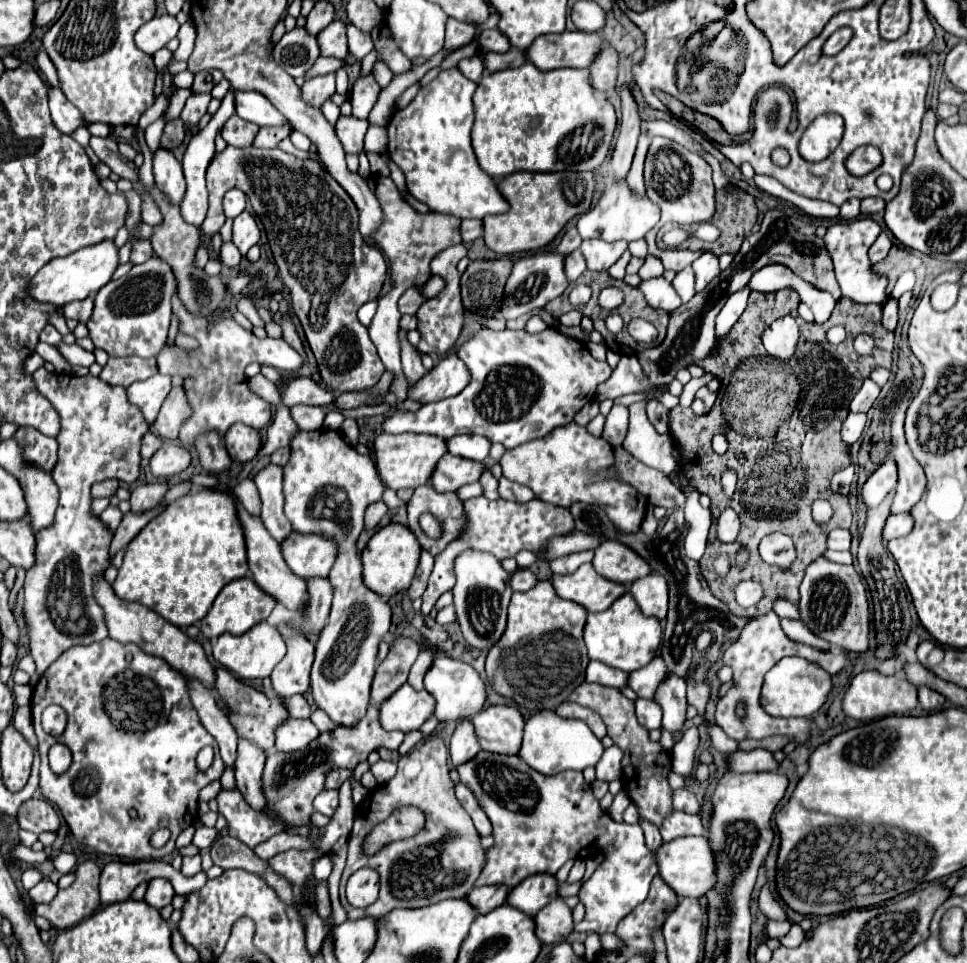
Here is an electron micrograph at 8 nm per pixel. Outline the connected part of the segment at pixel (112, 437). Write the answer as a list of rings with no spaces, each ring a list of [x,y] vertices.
[[[40,368],[32,374],[38,392],[56,408],[60,416],[60,432],[58,440],[58,464],[52,470],[52,478],[60,488],[60,506],[56,510],[56,520],[52,528],[44,532],[36,532],[36,562],[26,572],[24,582],[24,618],[28,622],[30,634],[30,654],[36,662],[36,674],[30,684],[34,686],[38,678],[46,672],[46,668],[68,648],[78,644],[100,642],[108,636],[104,624],[104,612],[92,598],[92,576],[104,572],[108,568],[108,546],[112,540],[112,530],[98,516],[92,514],[92,494],[90,488],[98,480],[118,478],[126,484],[132,484],[138,478],[140,468],[140,438],[148,430],[140,410],[126,400],[126,388],[110,386],[96,376],[68,376],[48,372]]]

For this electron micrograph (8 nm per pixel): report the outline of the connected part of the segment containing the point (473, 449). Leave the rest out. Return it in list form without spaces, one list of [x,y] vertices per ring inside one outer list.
[[[452,436],[446,440],[448,454],[482,462],[490,452],[490,440],[484,436]]]

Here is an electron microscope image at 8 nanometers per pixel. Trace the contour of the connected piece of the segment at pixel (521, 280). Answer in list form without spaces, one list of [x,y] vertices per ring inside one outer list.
[[[542,252],[534,256],[524,256],[520,258],[504,286],[504,296],[500,302],[498,314],[506,320],[520,318],[522,314],[528,314],[532,308],[542,308],[556,296],[560,296],[568,288],[566,276],[564,276],[564,256],[554,254],[554,252]]]

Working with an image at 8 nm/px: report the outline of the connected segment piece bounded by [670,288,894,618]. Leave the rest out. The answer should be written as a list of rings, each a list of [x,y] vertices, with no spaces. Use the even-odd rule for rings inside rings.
[[[788,288],[778,292],[750,292],[744,314],[734,324],[728,338],[718,342],[716,356],[708,356],[704,360],[704,368],[720,380],[720,392],[714,408],[706,416],[686,416],[686,410],[678,406],[670,410],[670,434],[674,436],[674,442],[682,454],[680,472],[694,482],[700,494],[708,494],[712,498],[710,510],[714,518],[718,518],[724,508],[732,508],[738,514],[744,512],[740,516],[742,526],[736,542],[742,542],[750,550],[750,560],[742,570],[734,572],[736,580],[722,580],[714,572],[716,558],[720,554],[734,556],[738,546],[722,544],[716,538],[716,528],[712,528],[706,552],[700,558],[700,570],[712,594],[740,618],[756,618],[766,614],[772,610],[772,600],[776,596],[784,596],[798,604],[798,586],[804,570],[826,550],[828,532],[834,528],[850,528],[852,514],[848,498],[830,488],[832,476],[850,464],[846,446],[840,440],[840,428],[850,412],[848,406],[854,394],[860,390],[870,372],[876,366],[890,370],[892,364],[894,332],[882,326],[882,312],[868,312],[866,304],[856,304],[846,298],[838,300],[830,316],[830,324],[806,324],[808,328],[790,362],[760,352],[730,352],[734,356],[724,356],[728,354],[726,344],[730,342],[734,342],[730,344],[734,348],[736,344],[762,344],[762,332],[780,316],[792,316],[792,312],[798,312],[798,304],[798,294]],[[836,324],[846,328],[846,340],[840,346],[832,346],[824,334]],[[862,332],[874,336],[876,340],[876,354],[872,358],[858,358],[852,348],[852,340]],[[678,424],[682,424],[680,432]],[[714,432],[724,432],[730,442],[724,456],[710,450],[710,434]],[[736,452],[744,452],[748,456],[744,466],[736,462]],[[726,468],[734,468],[738,472],[738,494],[734,494],[732,500],[724,500],[724,494],[718,490],[720,474]],[[818,498],[828,500],[834,508],[834,516],[824,524],[812,520],[812,502]],[[772,532],[784,532],[796,544],[798,558],[788,572],[768,566],[758,554],[760,540]],[[740,580],[754,580],[764,588],[764,598],[756,606],[742,608],[736,604],[734,586]]]

